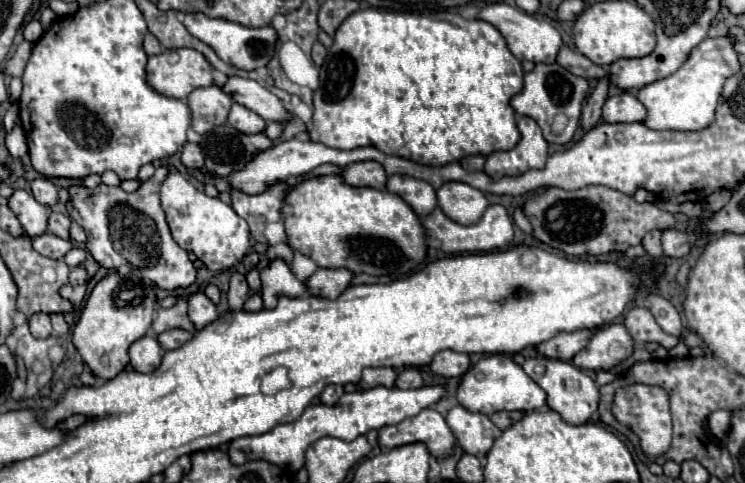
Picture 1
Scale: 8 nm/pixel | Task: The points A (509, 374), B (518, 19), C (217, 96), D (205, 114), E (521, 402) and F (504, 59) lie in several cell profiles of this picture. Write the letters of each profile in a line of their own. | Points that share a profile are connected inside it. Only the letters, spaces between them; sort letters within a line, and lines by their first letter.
A E
B
C D
F

